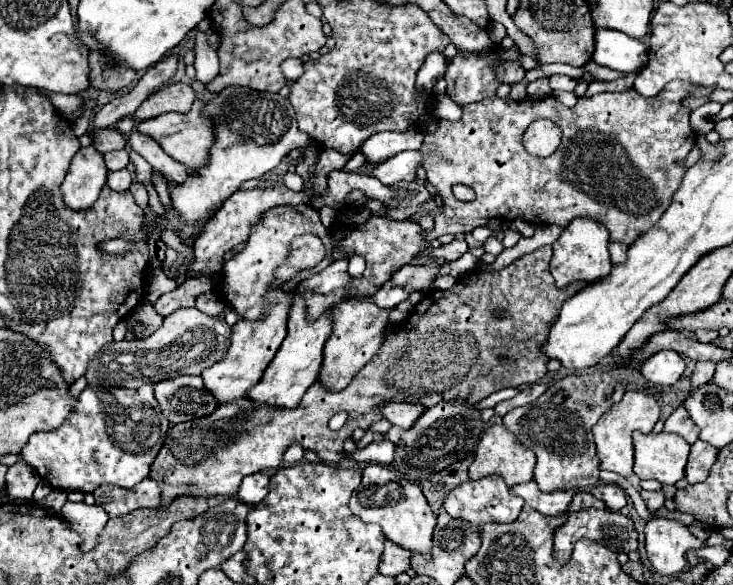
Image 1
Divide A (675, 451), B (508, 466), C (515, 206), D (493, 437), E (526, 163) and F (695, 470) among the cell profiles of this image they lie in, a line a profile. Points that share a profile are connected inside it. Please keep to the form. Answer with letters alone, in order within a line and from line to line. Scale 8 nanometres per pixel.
A
B D
C E
F

